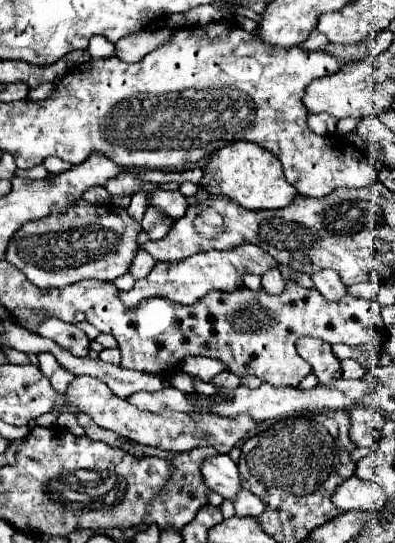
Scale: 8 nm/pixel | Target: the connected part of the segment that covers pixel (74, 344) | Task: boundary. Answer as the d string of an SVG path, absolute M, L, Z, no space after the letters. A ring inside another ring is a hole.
M48 318L38 326L36 332L44 338L54 340L58 346L70 350L74 356L86 356L88 354L90 340L76 324L66 324L58 318Z

